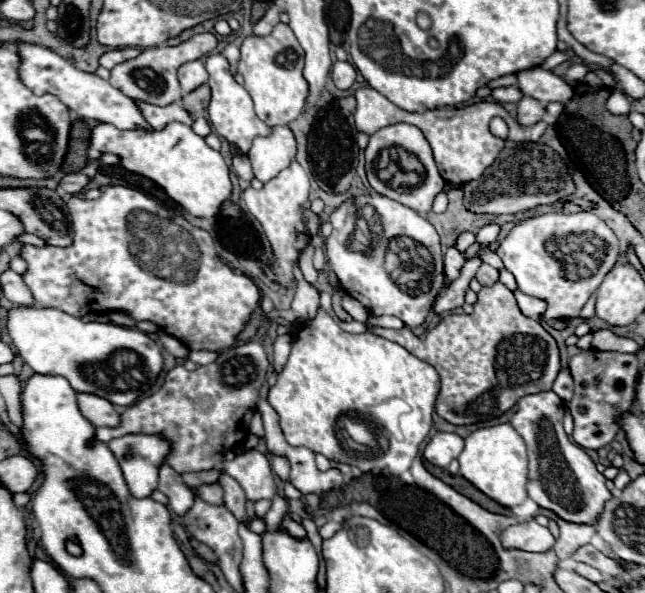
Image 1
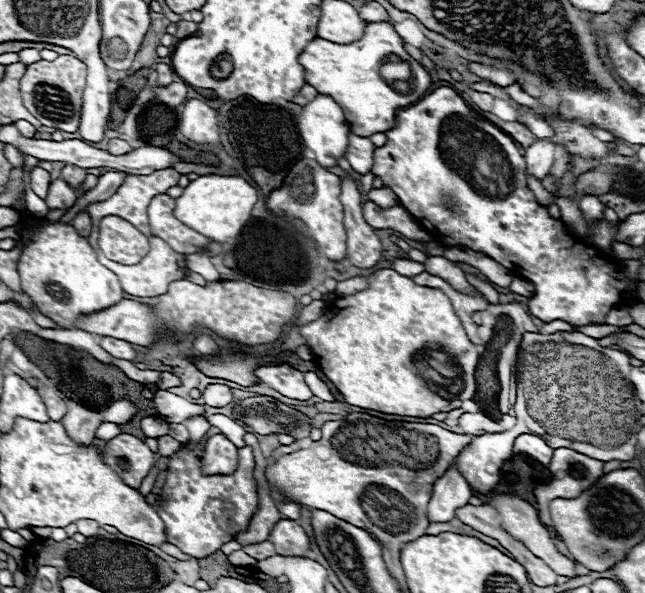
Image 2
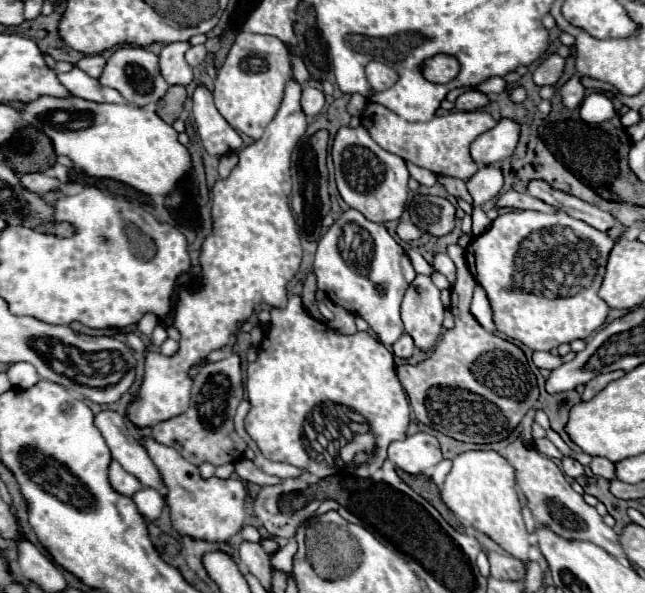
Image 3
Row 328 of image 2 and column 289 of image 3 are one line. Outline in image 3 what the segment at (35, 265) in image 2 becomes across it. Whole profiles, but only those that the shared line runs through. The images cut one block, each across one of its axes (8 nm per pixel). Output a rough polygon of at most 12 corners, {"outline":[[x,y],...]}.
{"outline":[[240,32],[214,80],[214,106],[258,140],[280,108],[288,52]]}

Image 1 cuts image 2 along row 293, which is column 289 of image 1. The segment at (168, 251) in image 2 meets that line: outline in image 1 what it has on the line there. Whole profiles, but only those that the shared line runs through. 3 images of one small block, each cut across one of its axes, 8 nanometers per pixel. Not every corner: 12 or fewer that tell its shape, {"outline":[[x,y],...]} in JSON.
{"outline":[[288,126],[254,138],[248,158],[268,182],[296,160]]}

